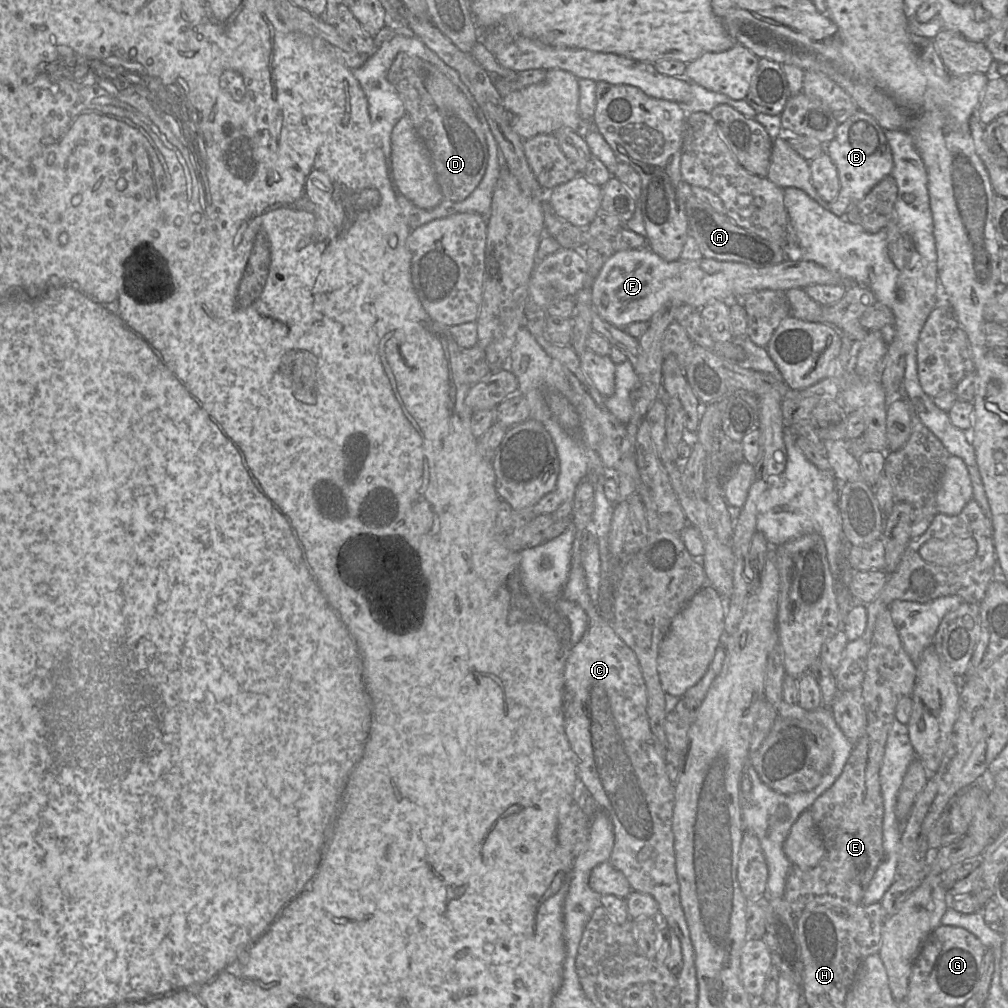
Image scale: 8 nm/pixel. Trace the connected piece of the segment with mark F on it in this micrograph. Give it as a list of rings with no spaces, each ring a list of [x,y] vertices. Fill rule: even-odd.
[[[645,247],[614,252],[592,283],[591,299],[603,320],[623,329],[634,322],[649,321],[669,302],[681,302],[700,309],[712,301],[741,300],[763,289],[786,291],[792,288],[804,289],[814,284],[848,286],[850,283],[853,282],[840,274],[795,255],[776,265],[753,267],[706,257],[699,260],[679,258],[668,262]]]

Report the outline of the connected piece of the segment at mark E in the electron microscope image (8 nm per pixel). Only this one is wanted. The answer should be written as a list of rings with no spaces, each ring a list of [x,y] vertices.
[[[887,606],[887,608],[880,613],[876,622],[873,639],[871,641],[871,647],[868,653],[867,671],[865,674],[863,684],[861,686],[861,693],[862,693],[864,706],[865,706],[866,714],[867,714],[867,727],[865,730],[865,733],[854,744],[851,754],[839,777],[836,779],[836,781],[833,783],[833,785],[830,788],[828,788],[819,797],[816,798],[812,806],[810,807],[813,821],[824,842],[824,855],[822,859],[820,860],[820,862],[813,868],[801,868],[799,866],[792,865],[792,868],[787,877],[784,898],[786,902],[788,903],[788,905],[790,906],[794,916],[799,915],[801,912],[803,912],[806,908],[810,906],[819,906],[819,905],[829,907],[840,913],[852,913],[854,907],[858,904],[861,904],[863,894],[865,890],[867,889],[870,881],[872,880],[876,870],[878,869],[883,857],[884,805],[883,805],[883,798],[881,794],[879,775],[880,775],[880,769],[881,769],[883,757],[885,754],[886,743],[887,743],[891,726],[895,720],[895,709],[896,709],[897,703],[899,702],[901,698],[912,695],[915,684],[916,684],[916,677],[917,677],[917,665],[911,660],[909,655],[906,653],[900,638],[899,630],[891,617],[889,606]]]

